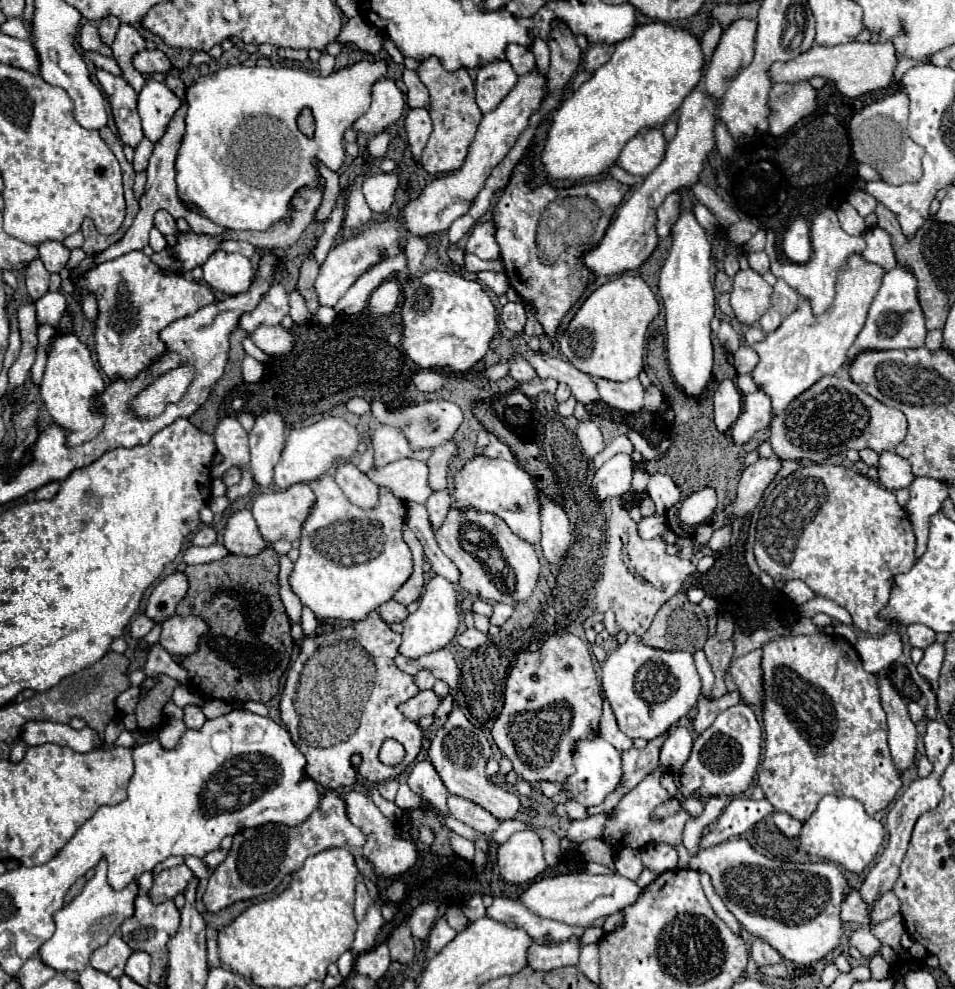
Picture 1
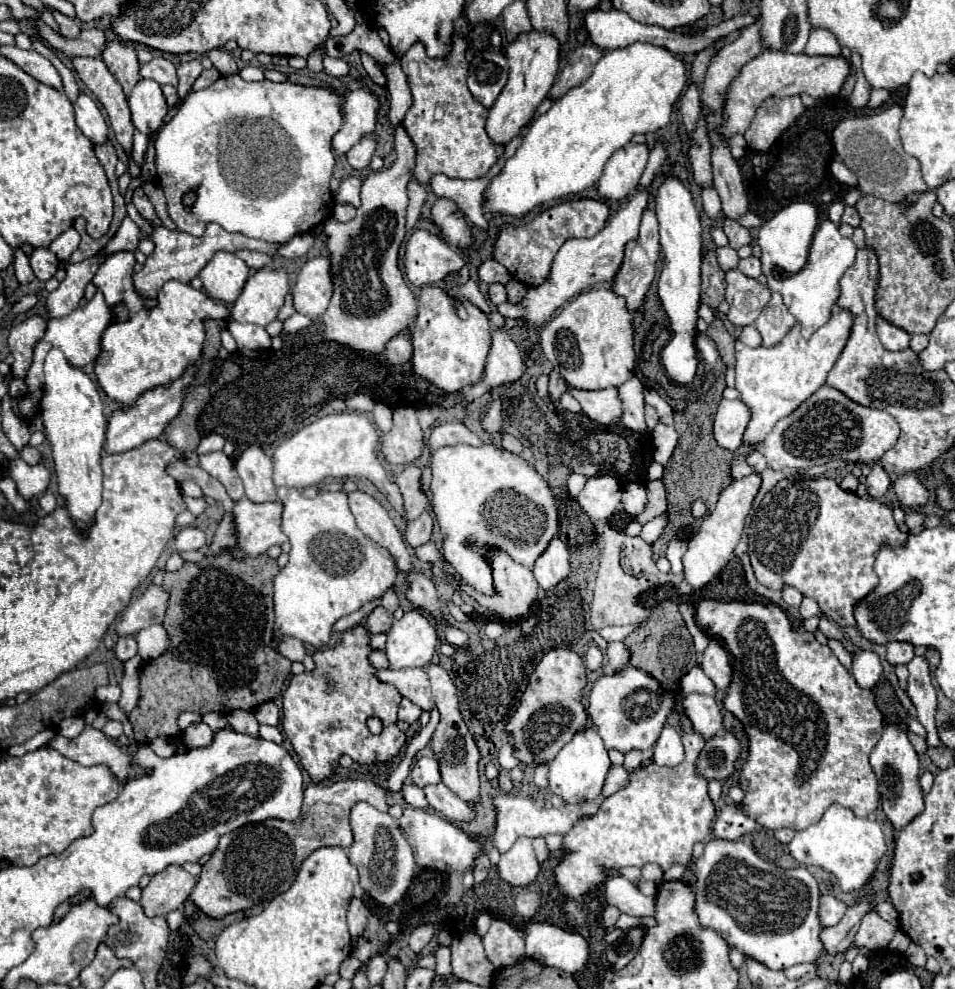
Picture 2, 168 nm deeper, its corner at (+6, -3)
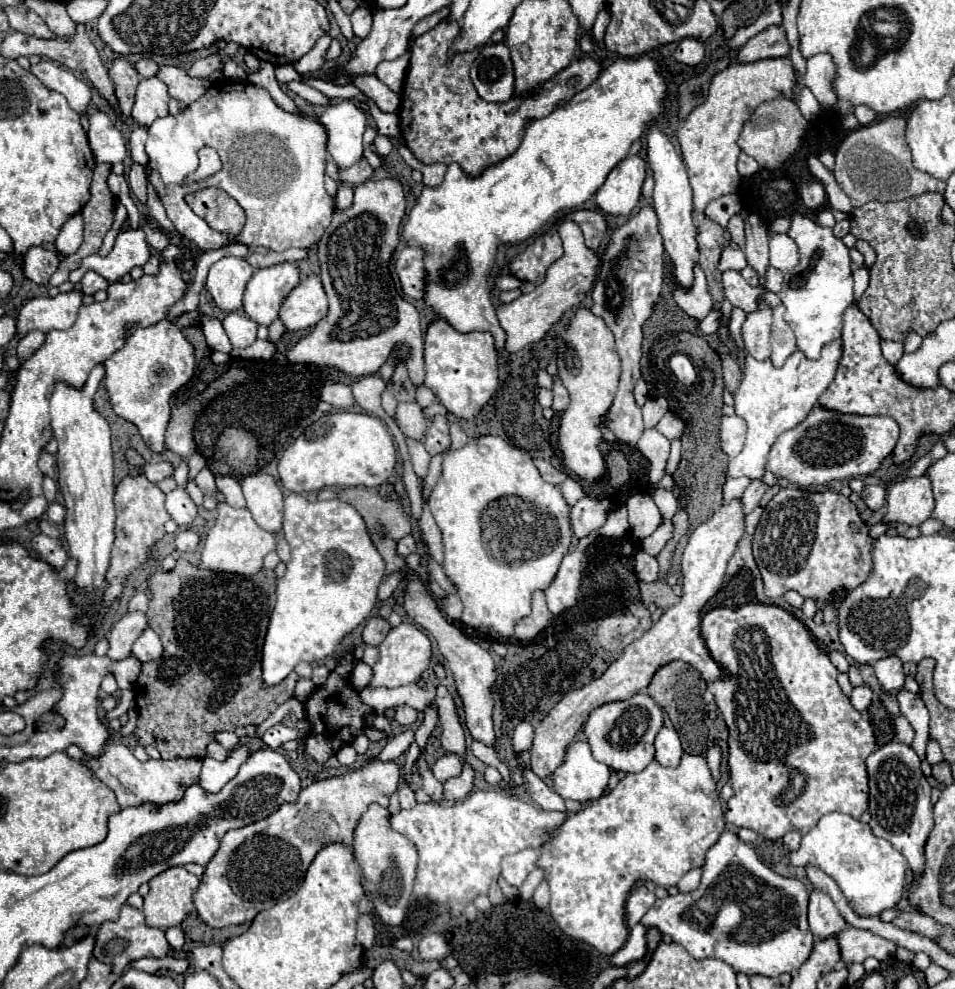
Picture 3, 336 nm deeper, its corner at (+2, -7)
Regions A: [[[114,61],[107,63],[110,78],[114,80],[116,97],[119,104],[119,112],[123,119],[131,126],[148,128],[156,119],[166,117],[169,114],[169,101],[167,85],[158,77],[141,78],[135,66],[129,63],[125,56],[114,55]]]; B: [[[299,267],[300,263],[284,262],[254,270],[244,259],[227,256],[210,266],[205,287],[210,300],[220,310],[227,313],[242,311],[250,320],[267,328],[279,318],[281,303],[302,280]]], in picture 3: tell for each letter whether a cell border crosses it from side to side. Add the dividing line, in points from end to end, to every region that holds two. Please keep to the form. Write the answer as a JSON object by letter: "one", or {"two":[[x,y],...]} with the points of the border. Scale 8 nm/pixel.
{"A":{"two":[[141,78],[137,84],[130,111],[130,117],[138,125]]},"B":{"two":[[255,270],[247,281],[242,293],[242,310]]}}

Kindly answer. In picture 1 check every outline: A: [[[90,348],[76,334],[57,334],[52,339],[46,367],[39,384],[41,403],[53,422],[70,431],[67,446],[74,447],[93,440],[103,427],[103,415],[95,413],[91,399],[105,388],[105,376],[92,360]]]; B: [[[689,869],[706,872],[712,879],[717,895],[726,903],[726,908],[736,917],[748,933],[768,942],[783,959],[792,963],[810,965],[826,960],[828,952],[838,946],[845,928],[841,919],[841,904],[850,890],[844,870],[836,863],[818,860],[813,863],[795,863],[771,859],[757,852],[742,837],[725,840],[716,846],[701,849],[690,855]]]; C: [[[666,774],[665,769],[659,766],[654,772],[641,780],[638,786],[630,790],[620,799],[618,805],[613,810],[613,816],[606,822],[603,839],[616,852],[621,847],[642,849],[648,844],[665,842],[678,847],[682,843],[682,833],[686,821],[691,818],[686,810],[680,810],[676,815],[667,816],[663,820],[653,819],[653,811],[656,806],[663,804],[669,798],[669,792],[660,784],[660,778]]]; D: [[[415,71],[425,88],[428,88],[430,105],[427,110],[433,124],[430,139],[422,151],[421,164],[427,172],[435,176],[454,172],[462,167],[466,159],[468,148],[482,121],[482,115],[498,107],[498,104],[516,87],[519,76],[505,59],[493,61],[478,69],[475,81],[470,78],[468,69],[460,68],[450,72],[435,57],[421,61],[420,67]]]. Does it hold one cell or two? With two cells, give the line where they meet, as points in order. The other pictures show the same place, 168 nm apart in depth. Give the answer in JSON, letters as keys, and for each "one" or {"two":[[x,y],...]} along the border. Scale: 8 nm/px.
{"A":"one","B":"one","C":"one","D":{"two":[[474,81],[475,102],[483,113]]}}

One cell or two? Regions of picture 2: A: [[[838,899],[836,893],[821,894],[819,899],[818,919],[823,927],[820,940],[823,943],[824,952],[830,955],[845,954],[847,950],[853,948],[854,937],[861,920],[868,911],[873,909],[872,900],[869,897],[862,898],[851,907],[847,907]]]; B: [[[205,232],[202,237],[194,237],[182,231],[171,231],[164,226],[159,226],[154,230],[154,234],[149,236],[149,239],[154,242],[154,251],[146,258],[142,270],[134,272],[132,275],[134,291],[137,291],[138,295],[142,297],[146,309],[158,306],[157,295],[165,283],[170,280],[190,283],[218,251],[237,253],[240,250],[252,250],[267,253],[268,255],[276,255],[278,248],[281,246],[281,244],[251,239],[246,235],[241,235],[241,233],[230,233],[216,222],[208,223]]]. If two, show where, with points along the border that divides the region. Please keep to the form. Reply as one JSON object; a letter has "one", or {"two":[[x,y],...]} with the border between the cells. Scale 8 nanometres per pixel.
{"A":{"two":[[848,907],[840,920],[831,926],[823,928]]},"B":"one"}

